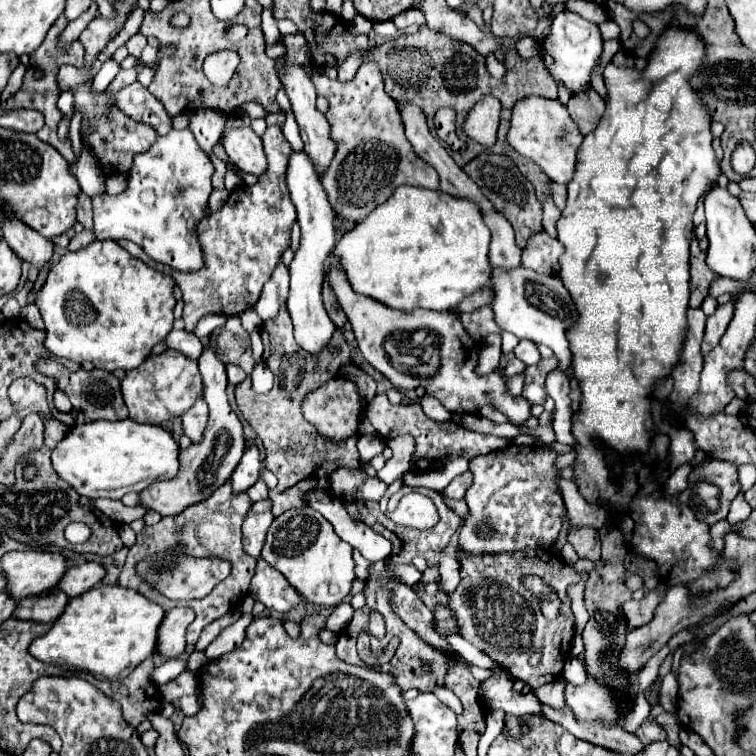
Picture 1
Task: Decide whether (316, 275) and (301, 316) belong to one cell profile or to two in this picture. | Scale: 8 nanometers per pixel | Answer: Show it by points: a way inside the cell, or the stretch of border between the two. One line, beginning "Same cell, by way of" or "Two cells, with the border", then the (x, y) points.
Same cell, by way of (303, 301)

